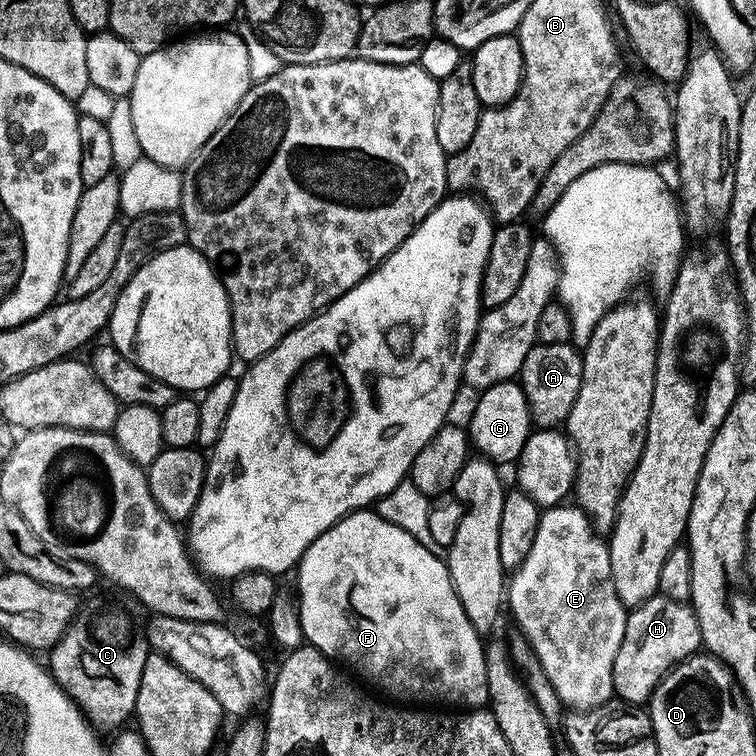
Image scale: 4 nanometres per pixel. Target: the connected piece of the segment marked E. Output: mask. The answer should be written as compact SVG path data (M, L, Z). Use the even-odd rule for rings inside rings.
M564 507L547 509L541 515L534 546L530 546L526 562L507 585L506 602L512 606L520 623L519 631L527 636L538 654L561 705L572 710L589 710L600 708L608 699L613 699L612 667L618 646L622 646L628 612L614 590L607 543L597 535L579 507Z

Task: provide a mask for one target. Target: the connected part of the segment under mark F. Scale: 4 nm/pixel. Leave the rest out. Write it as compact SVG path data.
M357 510L354 512L349 512L347 516L342 517L338 523L330 526L318 538L314 538L314 542L310 542L310 546L307 550L305 550L304 556L301 557L298 567L295 569L294 577L296 576L296 588L298 591L300 591L300 598L298 594L298 613L300 617L301 630L303 632L303 639L307 641L307 643L311 645L311 647L317 648L323 656L327 656L333 661L343 662L345 665L353 664L353 666L356 667L357 670L360 671L361 674L364 675L370 683L377 684L377 686L380 687L382 691L389 692L389 694L392 696L401 696L401 698L404 699L401 701L424 702L420 700L445 700L445 702L448 704L456 704L448 706L487 705L489 703L488 679L486 678L486 662L484 661L484 653L486 651L486 648L483 643L480 645L480 640L482 640L481 633L478 633L474 630L474 626L470 622L470 618L466 618L466 610L462 610L462 602L458 602L458 594L456 593L456 591L454 590L454 586L452 585L452 579L450 578L450 574L448 573L447 563L445 563L445 561L441 559L441 557L439 560L439 558L435 555L437 555L437 553L433 551L433 549L422 546L422 542L418 542L410 534L406 534L406 530L402 530L397 526L397 524L391 524L386 520L386 518L382 518L381 516L379 516L379 514L375 512L375 510Z

